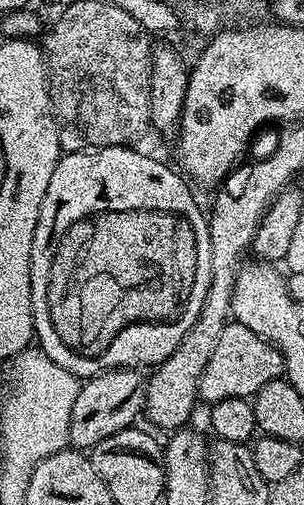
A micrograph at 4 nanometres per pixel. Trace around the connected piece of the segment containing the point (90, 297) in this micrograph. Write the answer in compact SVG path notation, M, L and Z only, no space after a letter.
M102 146L95 150L62 153L61 159L57 161L55 172L51 172L51 184L47 184L47 196L43 196L43 204L39 212L39 220L37 221L35 236L33 237L33 247L31 248L31 304L33 305L33 328L40 349L44 350L47 356L51 356L51 360L55 360L55 364L59 364L63 368L67 368L67 372L77 375L78 379L88 380L95 374L118 368L146 368L145 366L149 366L148 368L156 368L160 366L163 360L167 360L175 352L179 340L183 340L183 336L187 336L191 324L195 324L195 316L199 316L199 308L203 308L203 300L207 296L207 288L211 284L209 223L207 221L206 211L204 209L201 211L200 208L197 207L197 202L193 199L192 192L189 191L190 183L186 181L176 169L174 170L175 171L169 166L164 166L161 162L156 162L153 158L148 158L145 154L140 154L137 148L130 148L127 146Z

